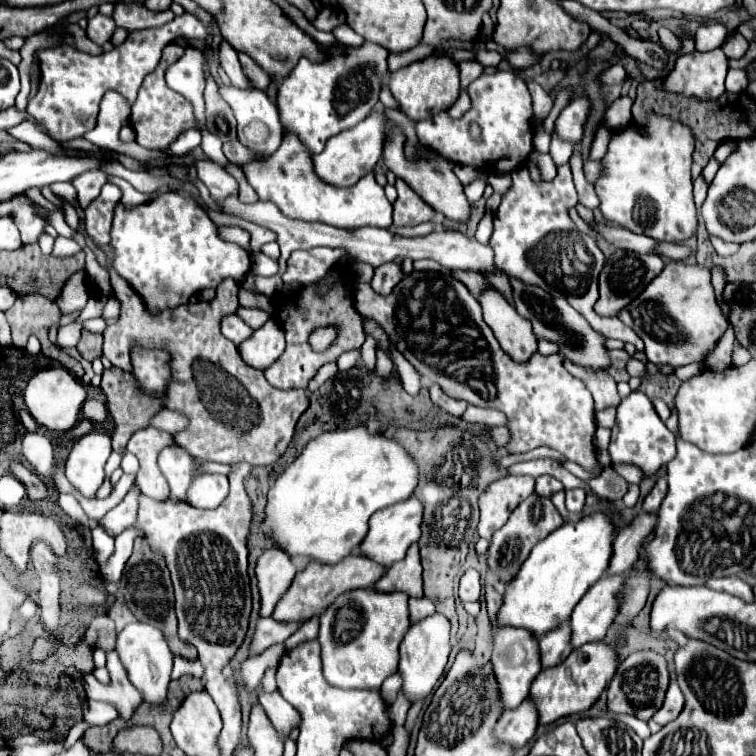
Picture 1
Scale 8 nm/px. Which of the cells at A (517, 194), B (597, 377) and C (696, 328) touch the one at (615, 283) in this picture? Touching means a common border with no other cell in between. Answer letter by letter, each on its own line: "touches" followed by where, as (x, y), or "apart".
A: touches (597, 296)
B: apart
C: touches (641, 291)

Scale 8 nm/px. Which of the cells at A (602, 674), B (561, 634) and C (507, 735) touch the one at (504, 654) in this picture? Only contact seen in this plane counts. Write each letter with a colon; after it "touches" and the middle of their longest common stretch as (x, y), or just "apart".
A: touches (532, 682)
B: touches (539, 654)
C: touches (516, 706)

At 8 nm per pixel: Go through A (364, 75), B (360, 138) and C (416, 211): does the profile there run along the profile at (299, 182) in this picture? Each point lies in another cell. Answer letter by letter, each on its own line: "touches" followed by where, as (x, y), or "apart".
A: touches (300, 142)
B: touches (333, 185)
C: touches (392, 214)

